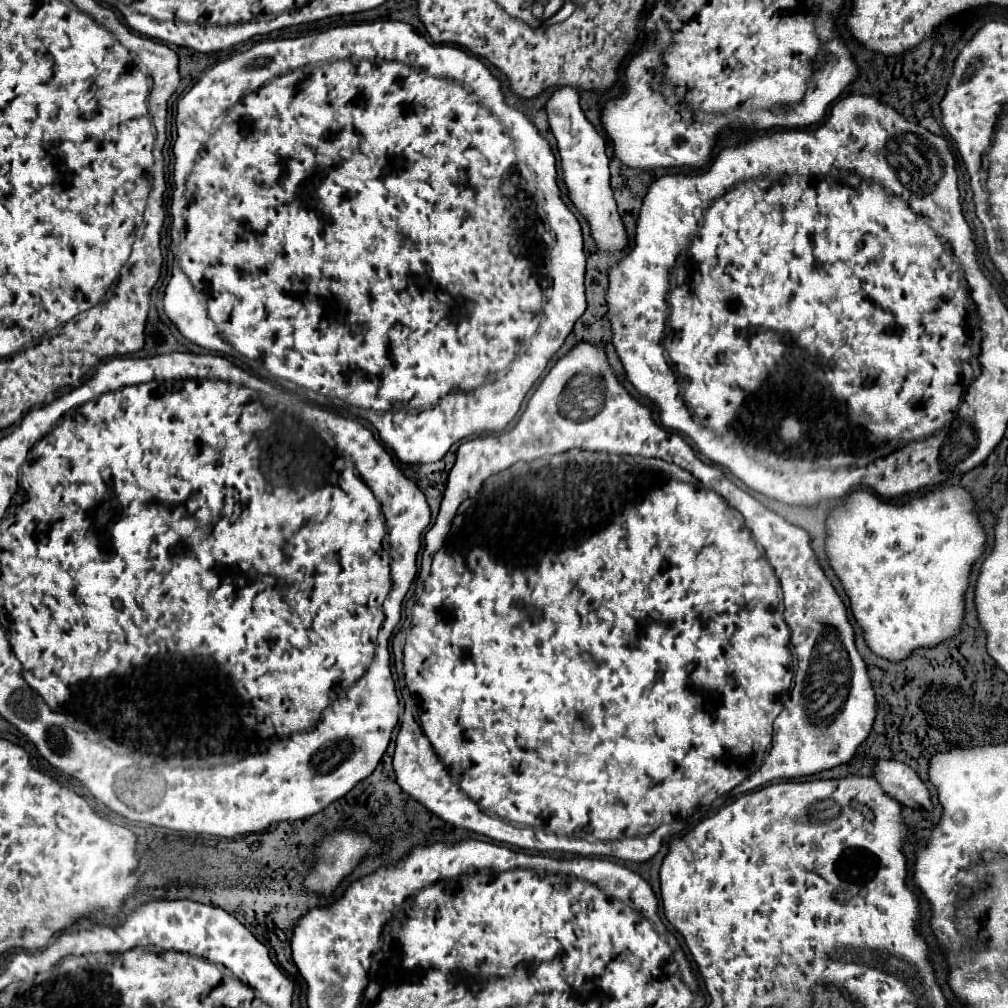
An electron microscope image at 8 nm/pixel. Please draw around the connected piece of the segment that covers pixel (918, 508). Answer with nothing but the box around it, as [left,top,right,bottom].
[825,486,987,662]

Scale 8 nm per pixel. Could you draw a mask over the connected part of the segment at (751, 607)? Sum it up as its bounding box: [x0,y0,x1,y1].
[393,342,875,862]

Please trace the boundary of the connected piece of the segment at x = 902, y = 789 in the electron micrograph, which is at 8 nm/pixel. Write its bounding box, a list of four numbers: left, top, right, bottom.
[873,760,931,808]

